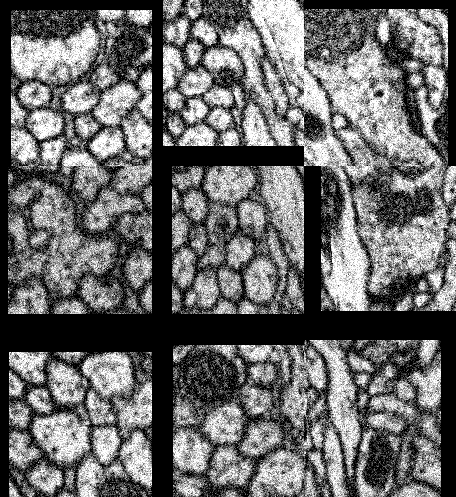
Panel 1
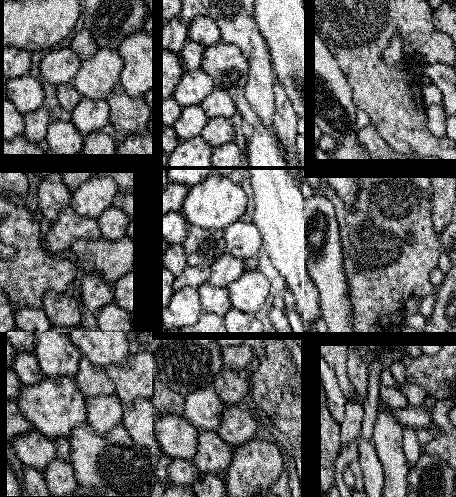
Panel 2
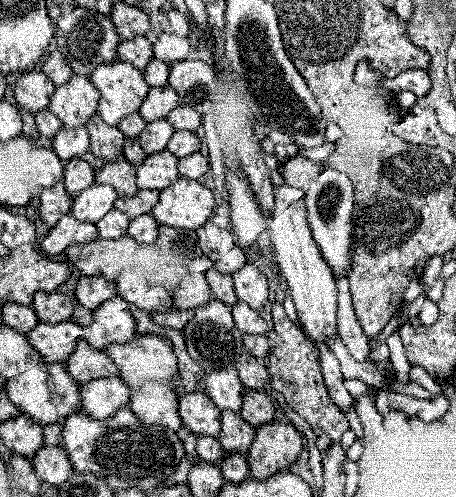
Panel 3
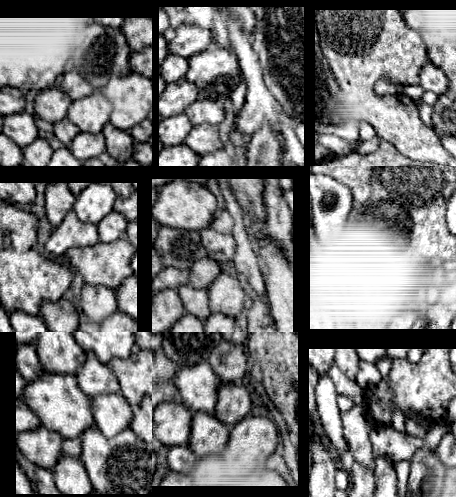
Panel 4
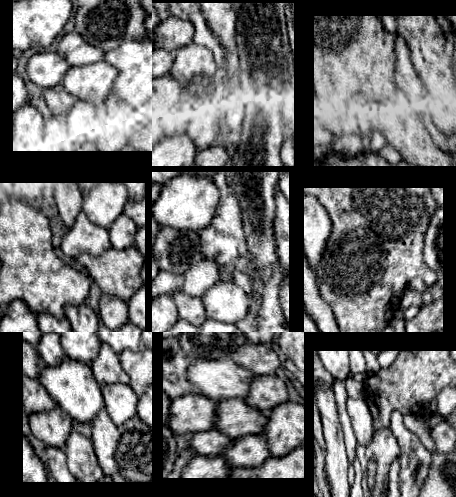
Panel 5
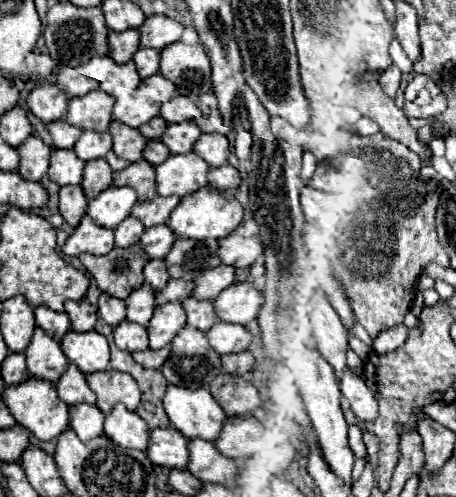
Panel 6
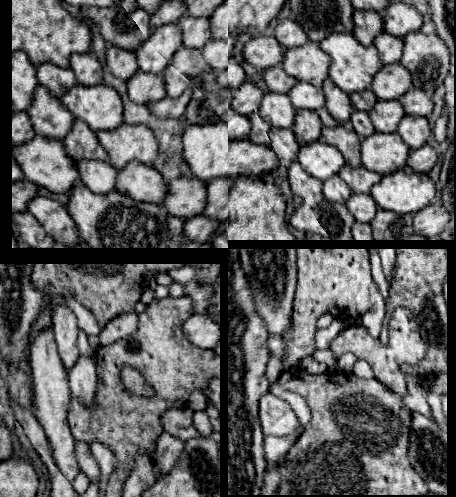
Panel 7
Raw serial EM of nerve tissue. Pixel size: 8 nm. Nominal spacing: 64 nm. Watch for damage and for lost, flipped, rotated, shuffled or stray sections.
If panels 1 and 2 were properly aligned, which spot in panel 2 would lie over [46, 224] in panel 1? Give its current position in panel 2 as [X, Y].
[15, 242]

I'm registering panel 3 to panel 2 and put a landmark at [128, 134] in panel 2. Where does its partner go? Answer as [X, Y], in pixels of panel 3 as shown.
[108, 160]

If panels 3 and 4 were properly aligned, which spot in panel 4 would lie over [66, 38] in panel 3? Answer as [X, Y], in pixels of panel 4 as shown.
[84, 55]

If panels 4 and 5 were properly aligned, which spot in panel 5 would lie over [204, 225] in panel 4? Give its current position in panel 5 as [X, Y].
[207, 224]

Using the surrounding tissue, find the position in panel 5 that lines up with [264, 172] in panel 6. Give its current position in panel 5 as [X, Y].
[248, 149]

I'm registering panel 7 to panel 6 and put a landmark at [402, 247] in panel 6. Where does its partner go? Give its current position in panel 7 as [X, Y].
[378, 479]

